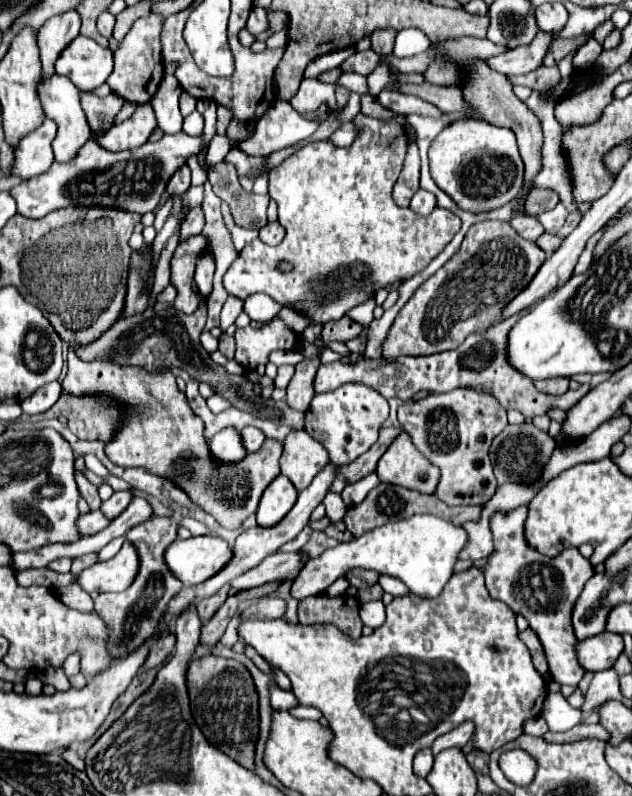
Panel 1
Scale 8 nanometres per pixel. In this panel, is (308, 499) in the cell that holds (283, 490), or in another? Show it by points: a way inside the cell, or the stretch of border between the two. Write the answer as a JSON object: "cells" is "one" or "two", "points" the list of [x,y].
{"cells":"two","points":[[258,525],[263,528],[278,526],[278,523],[281,523],[282,519],[286,518],[286,515],[289,514],[292,507],[296,504],[299,492]]}

